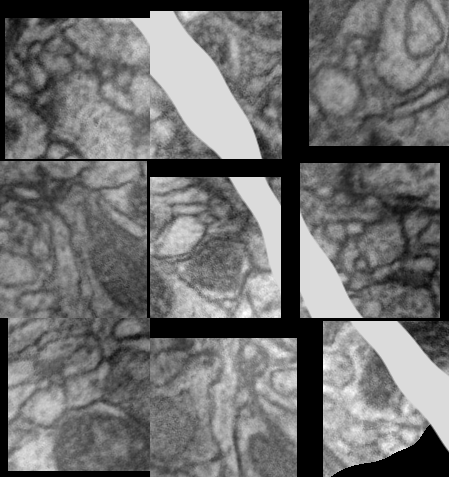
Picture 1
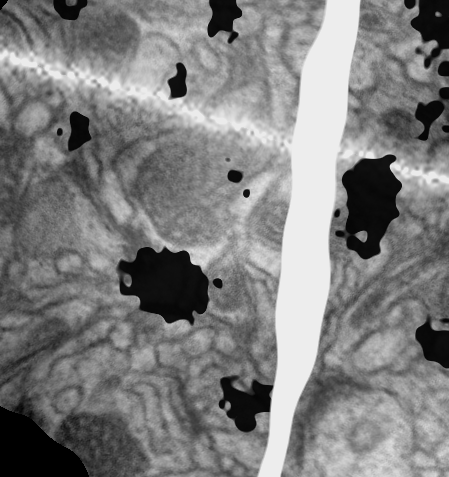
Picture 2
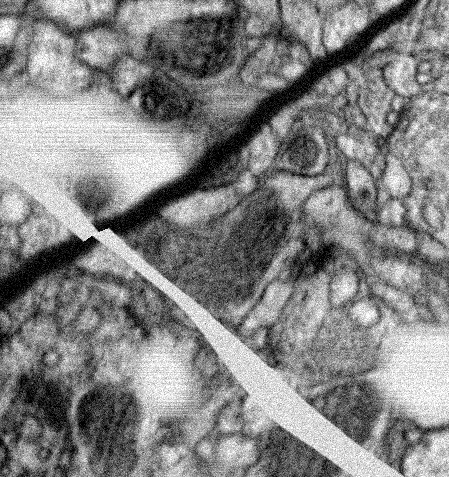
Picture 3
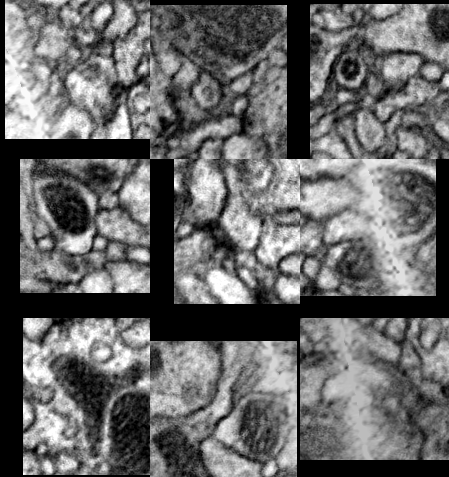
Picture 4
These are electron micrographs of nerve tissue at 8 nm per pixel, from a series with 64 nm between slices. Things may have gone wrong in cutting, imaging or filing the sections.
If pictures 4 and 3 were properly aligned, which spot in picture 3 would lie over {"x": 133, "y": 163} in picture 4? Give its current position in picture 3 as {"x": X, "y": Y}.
{"x": 32, "y": 31}

